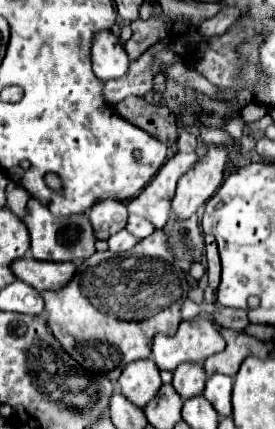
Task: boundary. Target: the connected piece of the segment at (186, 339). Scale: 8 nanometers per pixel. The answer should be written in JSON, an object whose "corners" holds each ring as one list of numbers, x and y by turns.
{"corners":[[198,314,196,318,182,320,174,336,156,334,152,356,160,370,174,370,182,362,202,362,208,356,222,352,224,338,212,316]]}

